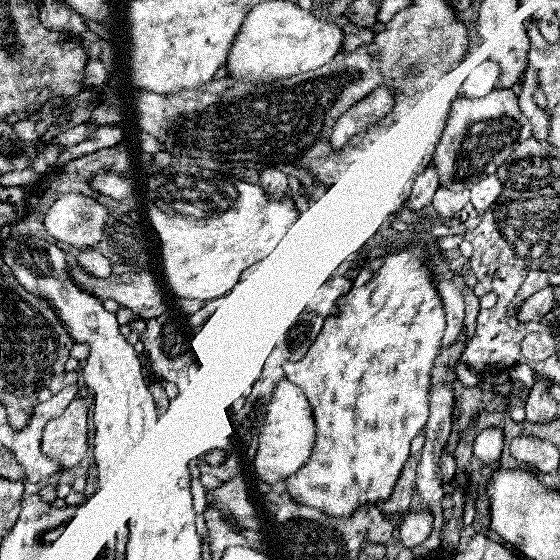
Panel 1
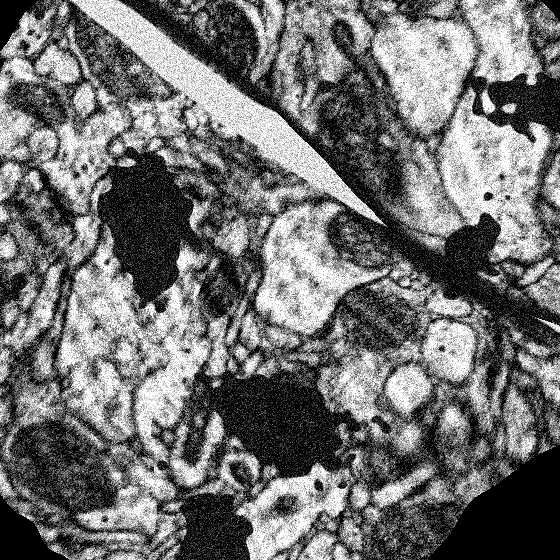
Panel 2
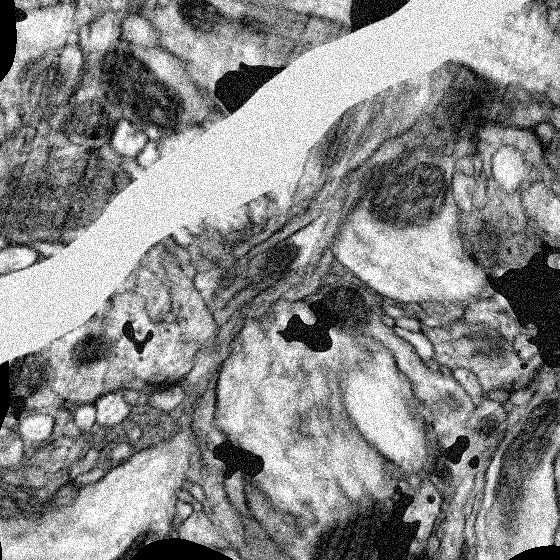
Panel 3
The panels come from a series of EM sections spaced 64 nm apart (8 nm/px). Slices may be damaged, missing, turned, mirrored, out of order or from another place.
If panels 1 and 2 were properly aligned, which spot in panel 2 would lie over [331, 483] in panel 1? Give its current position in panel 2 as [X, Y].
[101, 392]

